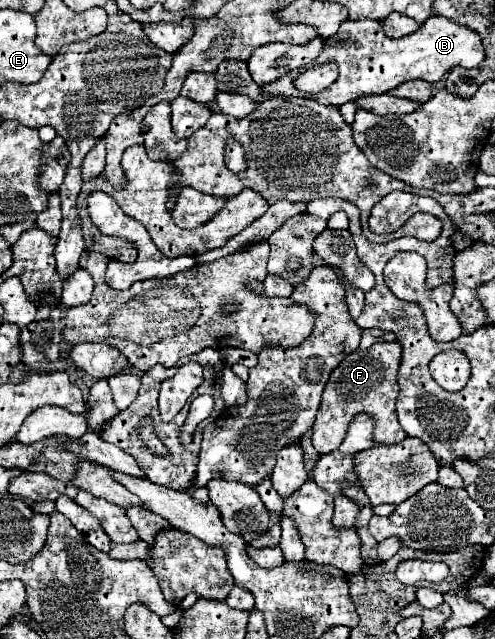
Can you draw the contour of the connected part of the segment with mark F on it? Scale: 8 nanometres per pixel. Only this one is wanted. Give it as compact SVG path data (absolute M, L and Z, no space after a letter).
M385 342L373 344L369 350L355 350L353 354L345 356L341 364L333 370L321 406L317 410L317 418L313 424L313 446L319 454L329 454L337 450L347 434L347 426L355 414L369 414L375 420L373 440L379 444L397 444L407 438L403 428L397 422L395 414L395 400L399 394L397 384L397 370L401 362L401 348L399 342Z

